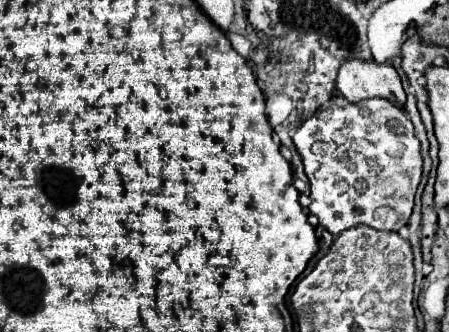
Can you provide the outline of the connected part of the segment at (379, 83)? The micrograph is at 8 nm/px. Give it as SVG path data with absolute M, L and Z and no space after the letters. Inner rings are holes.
M345 60L337 72L337 90L349 102L381 96L399 108L405 104L405 92L395 66L377 64L375 60Z

